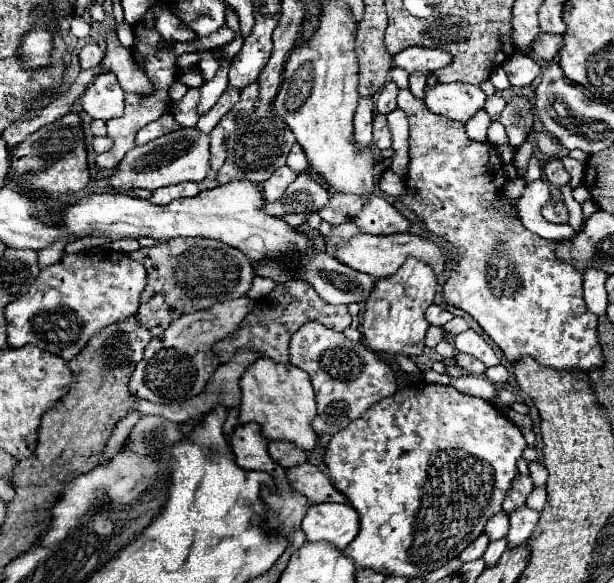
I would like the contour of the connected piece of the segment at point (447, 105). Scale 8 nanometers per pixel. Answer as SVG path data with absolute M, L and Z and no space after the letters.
M437 83L425 91L425 105L447 119L467 123L485 105L485 93L467 83Z

